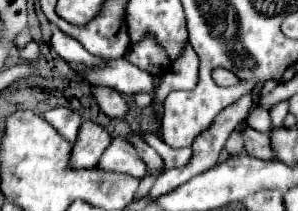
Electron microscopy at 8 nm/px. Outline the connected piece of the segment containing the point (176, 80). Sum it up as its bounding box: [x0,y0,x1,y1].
[155,46,199,102]

